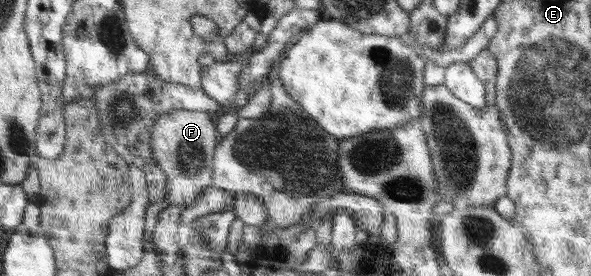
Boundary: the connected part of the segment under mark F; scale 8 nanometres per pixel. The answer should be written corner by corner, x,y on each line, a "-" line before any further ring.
174,110
158,117
151,128
151,151
156,164
167,176
165,199
146,208
144,245
154,238
159,212
170,205
190,206
211,186
213,156
219,142
215,118
206,111

